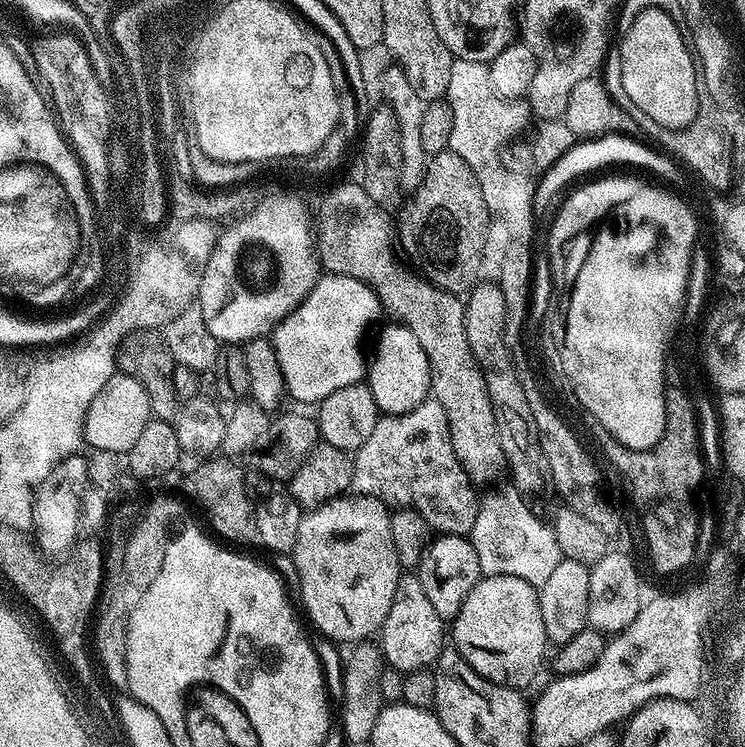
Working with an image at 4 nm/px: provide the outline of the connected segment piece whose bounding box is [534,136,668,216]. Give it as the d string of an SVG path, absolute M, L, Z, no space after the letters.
M601 136L596 137L594 140L579 141L570 150L569 148L565 149L561 158L546 171L536 187L534 198L535 215L542 216L542 214L548 213L558 192L574 178L594 172L604 166L630 164L648 170L648 173L655 177L659 172L668 174L668 164L666 164L668 156L662 152L658 154L656 151L640 144L640 142L635 137Z

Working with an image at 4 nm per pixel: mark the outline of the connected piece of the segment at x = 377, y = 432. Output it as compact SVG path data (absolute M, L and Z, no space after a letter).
M434 398L401 416L381 415L370 438L352 456L352 488L397 509L420 512L440 534L468 536L474 526L477 489L454 454L446 410Z

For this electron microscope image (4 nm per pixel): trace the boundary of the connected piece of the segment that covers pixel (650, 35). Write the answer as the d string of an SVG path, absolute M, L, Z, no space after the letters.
M661 8L642 10L642 14L638 14L638 18L634 18L634 22L623 31L624 37L618 41L622 54L620 73L624 93L630 102L634 102L634 106L638 106L638 110L643 110L648 117L654 118L657 128L690 126L700 105L696 93L698 64L677 17L663 12Z

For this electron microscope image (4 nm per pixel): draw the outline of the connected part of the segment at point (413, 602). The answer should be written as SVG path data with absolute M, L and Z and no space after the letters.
M402 574L398 578L398 590L394 590L394 602L390 602L390 614L386 614L386 622L380 628L378 643L387 667L396 668L403 674L419 668L432 668L440 657L440 651L446 647L446 621L435 612L419 575Z

